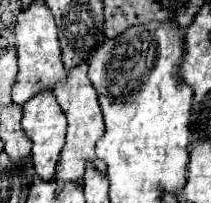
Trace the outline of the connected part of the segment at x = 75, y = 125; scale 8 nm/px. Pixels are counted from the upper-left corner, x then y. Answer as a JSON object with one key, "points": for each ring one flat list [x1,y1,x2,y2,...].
{"points":[[84,61,80,65,76,65,74,69,70,69,66,79,54,87,56,99,58,99,62,111,66,113,66,119,68,119,66,145,64,145,64,149,60,153,60,161,56,165,56,183,60,187,62,187,62,183,68,183,68,181,82,183,86,163,94,163,98,167,98,171,102,171,102,173,106,171,106,165,94,153,96,141,104,135,104,119,102,119,102,109,98,103,98,93,94,89,92,81,88,79,86,71,88,71,88,63]]}

